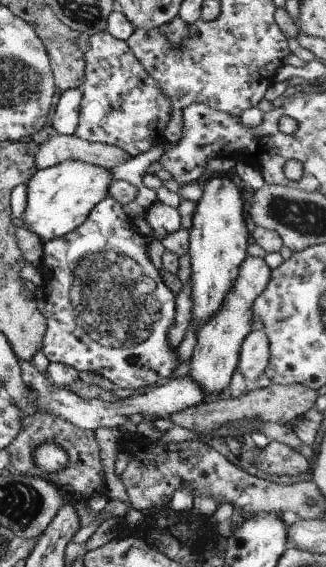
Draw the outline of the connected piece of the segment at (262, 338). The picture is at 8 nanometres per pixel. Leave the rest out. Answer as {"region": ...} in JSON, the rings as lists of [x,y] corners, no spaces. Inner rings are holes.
{"region":[[[265,329],[251,331],[241,347],[237,371],[246,379],[246,387],[253,385],[263,376],[269,365],[269,337]]]}

